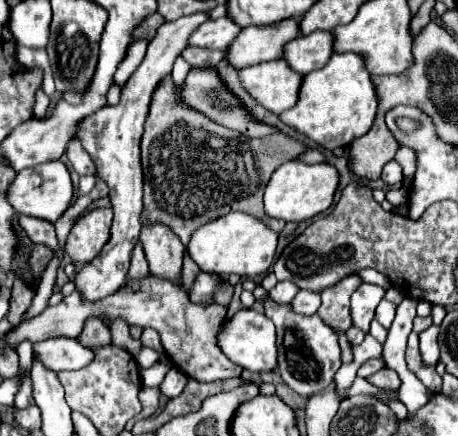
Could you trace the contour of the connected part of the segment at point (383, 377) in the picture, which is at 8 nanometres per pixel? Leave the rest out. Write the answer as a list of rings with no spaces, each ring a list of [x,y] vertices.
[[[387,367],[369,376],[366,380],[379,388],[399,388],[401,384],[398,374]]]

